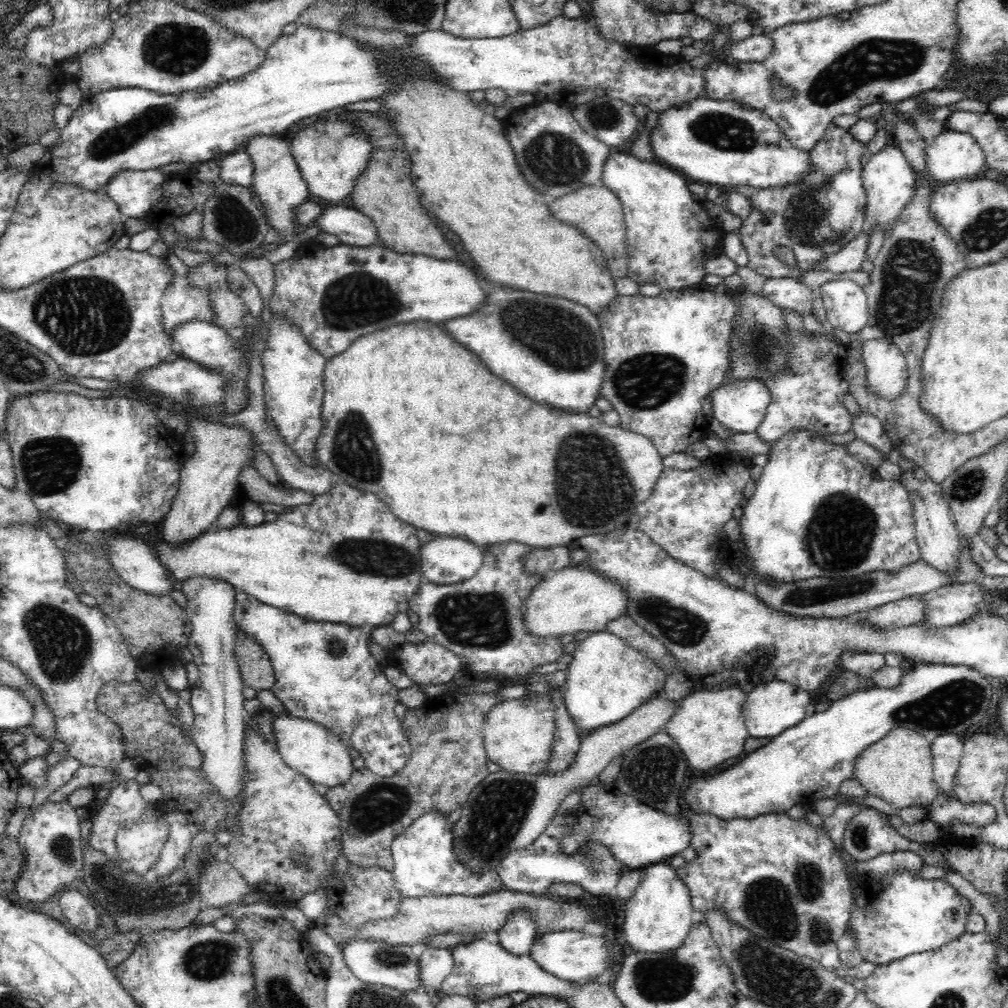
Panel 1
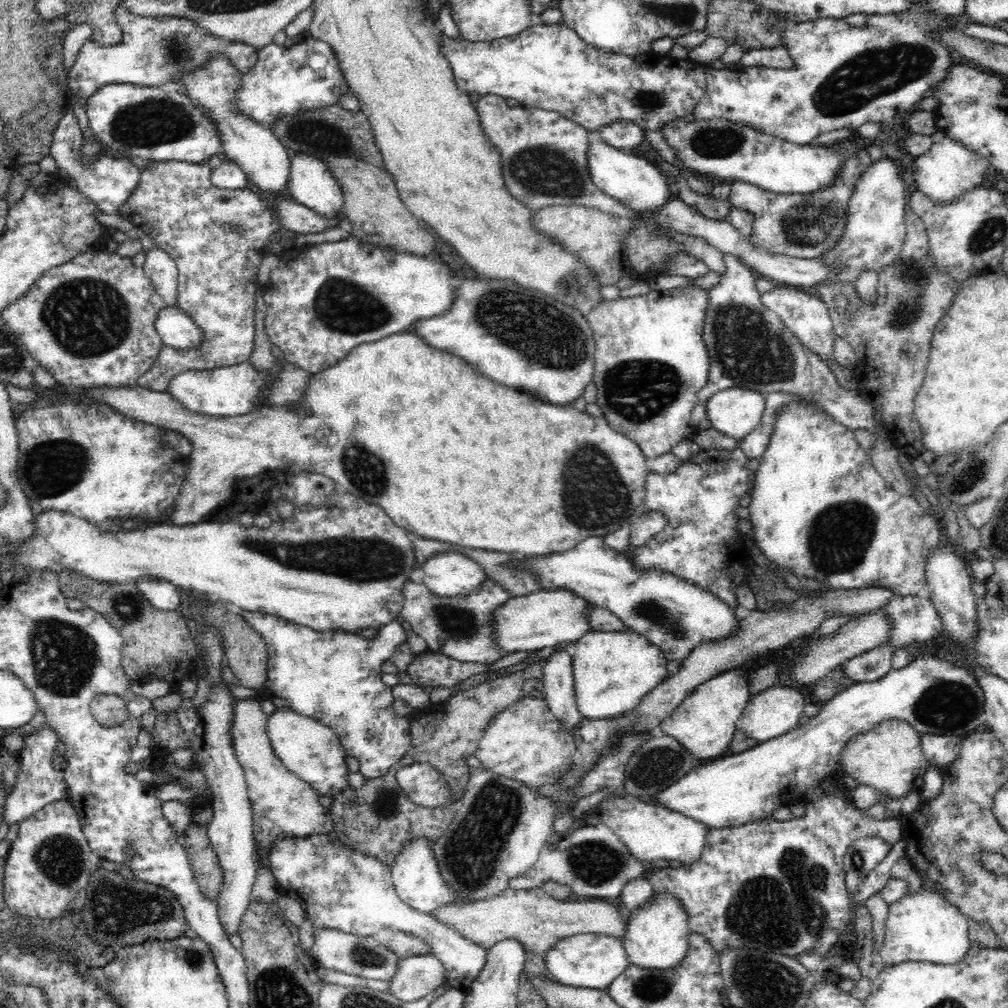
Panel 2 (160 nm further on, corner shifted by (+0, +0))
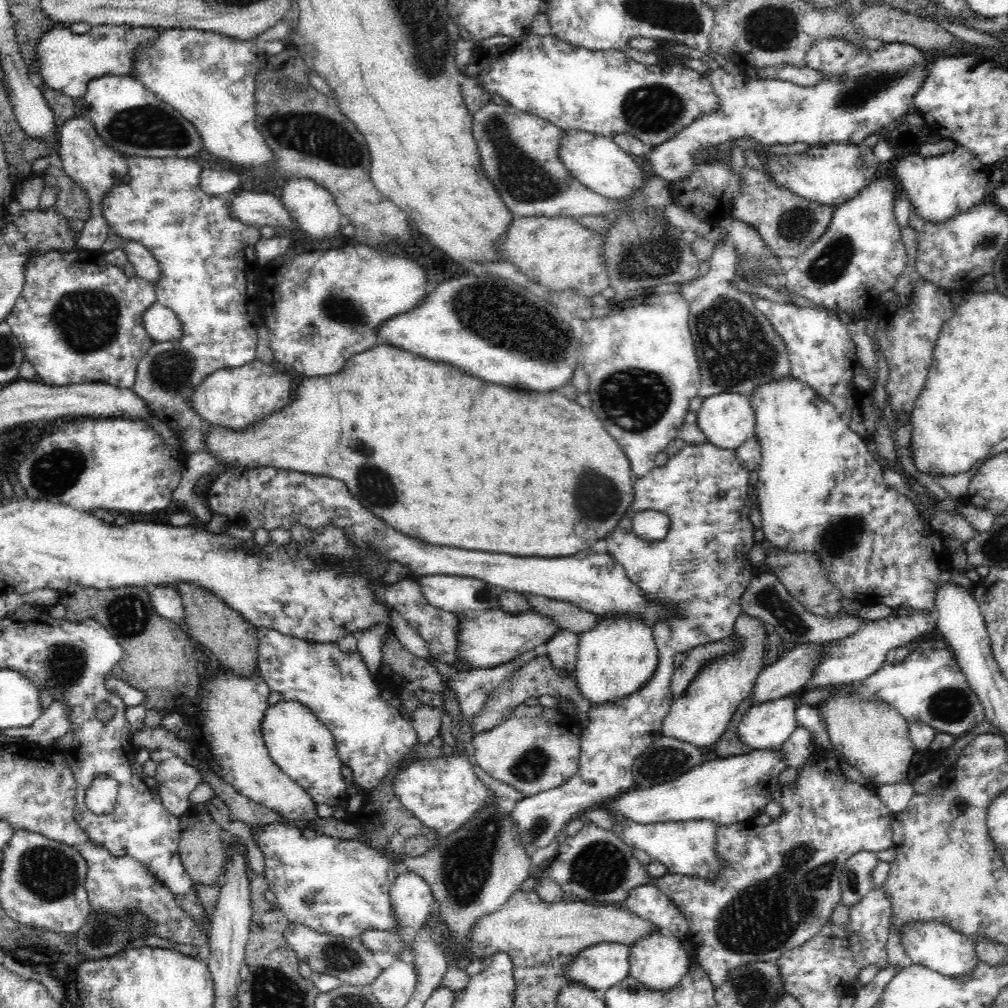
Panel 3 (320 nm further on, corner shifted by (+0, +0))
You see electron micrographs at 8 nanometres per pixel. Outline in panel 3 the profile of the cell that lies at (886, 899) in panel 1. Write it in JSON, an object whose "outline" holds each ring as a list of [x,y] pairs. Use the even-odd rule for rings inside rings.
{"outline":[[[918,920],[914,925],[903,927],[903,930],[900,930],[900,938],[902,947],[914,965],[922,965],[944,977],[958,978],[970,975],[979,964],[975,952],[976,944],[972,937],[955,932],[935,920]]]}

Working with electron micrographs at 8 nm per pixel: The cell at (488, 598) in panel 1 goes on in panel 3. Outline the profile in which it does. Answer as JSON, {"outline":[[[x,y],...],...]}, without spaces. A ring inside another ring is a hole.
{"outline":[[[412,576],[405,577],[400,582],[384,587],[385,602],[396,612],[399,612],[418,634],[427,642],[429,652],[444,663],[453,664],[457,660],[457,624],[466,616],[458,616],[441,608],[434,608],[422,595],[420,579]]]}

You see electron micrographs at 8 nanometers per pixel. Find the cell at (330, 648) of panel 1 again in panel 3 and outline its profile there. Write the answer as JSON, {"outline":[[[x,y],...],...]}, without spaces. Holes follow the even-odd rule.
{"outline":[[[263,626],[257,627],[255,635],[258,639],[256,668],[270,685],[270,692],[282,693],[284,701],[292,700],[306,705],[318,717],[318,721],[332,731],[342,764],[352,769],[353,782],[360,786],[362,793],[374,790],[382,778],[414,748],[417,737],[411,722],[404,720],[398,710],[382,700],[377,675],[370,674],[362,655],[358,651],[343,653],[334,642],[314,643]]]}

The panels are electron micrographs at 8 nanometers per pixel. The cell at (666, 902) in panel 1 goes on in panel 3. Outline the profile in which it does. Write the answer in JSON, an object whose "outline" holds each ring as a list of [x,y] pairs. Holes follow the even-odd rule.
{"outline":[[[659,928],[657,932],[643,937],[630,947],[631,968],[629,976],[638,980],[642,986],[646,986],[646,989],[650,989],[650,991],[662,993],[673,990],[676,984],[680,984],[680,980],[689,970],[692,962],[690,953],[684,939],[680,939],[679,936],[664,935],[664,932]]]}

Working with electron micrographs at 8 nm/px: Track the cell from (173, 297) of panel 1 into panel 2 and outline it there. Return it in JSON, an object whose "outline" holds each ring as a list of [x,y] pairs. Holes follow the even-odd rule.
{"outline":[[[159,249],[146,250],[143,271],[155,291],[166,301],[166,306],[177,307],[177,264],[166,252]]]}

